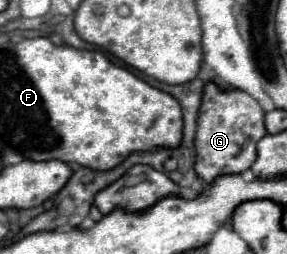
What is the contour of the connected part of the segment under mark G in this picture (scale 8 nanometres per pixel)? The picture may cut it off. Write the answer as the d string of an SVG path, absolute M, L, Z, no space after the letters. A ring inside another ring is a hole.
M207 83L203 93L203 105L199 111L199 129L195 139L197 163L195 171L205 181L211 183L219 175L227 173L243 173L251 163L251 149L257 145L261 137L267 135L263 123L261 105L243 91L223 91L215 83ZM245 145L249 145L249 153L245 153Z

